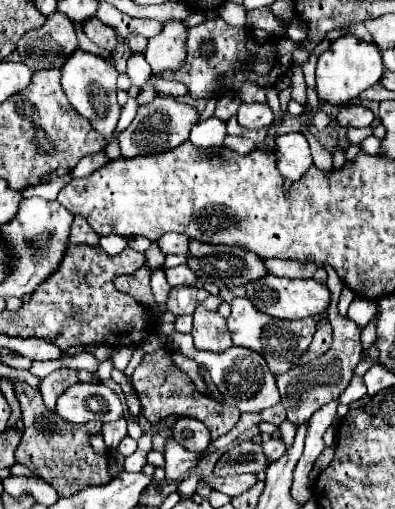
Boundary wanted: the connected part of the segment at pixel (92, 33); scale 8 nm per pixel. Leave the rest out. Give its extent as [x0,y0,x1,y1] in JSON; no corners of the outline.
[82,17,118,51]

